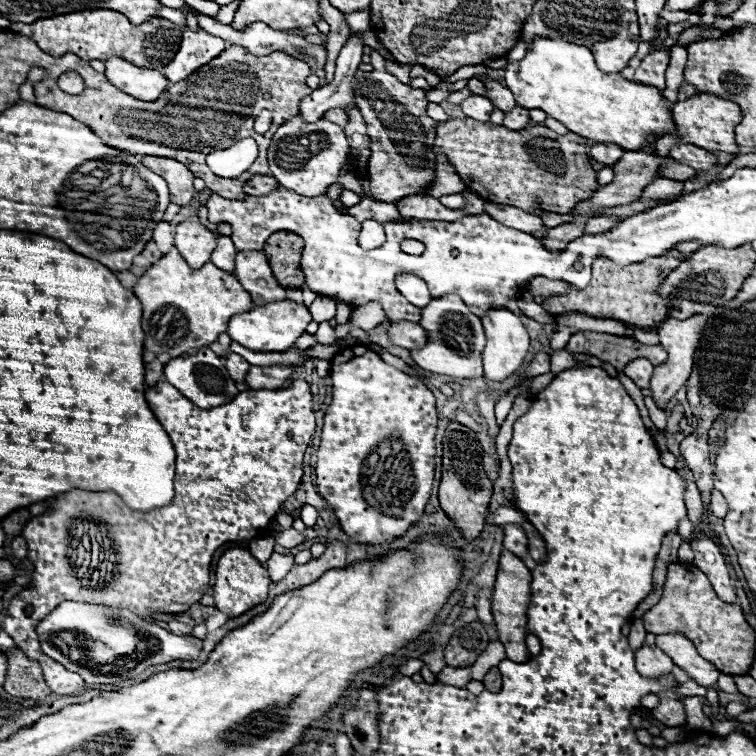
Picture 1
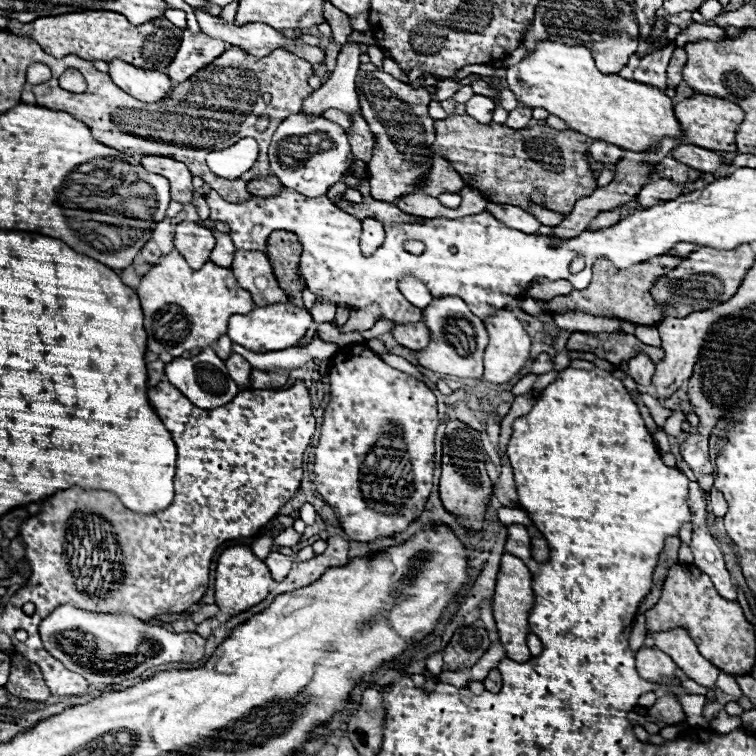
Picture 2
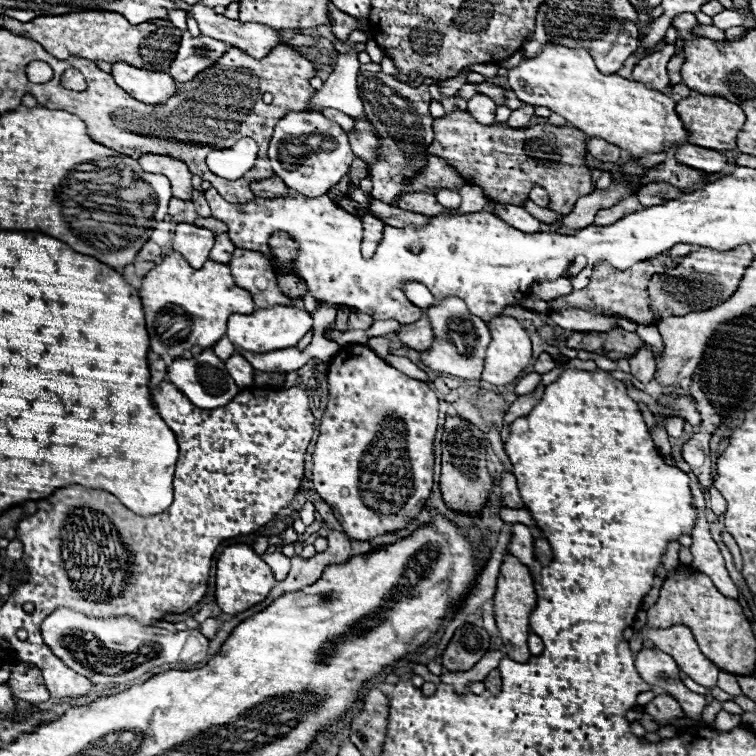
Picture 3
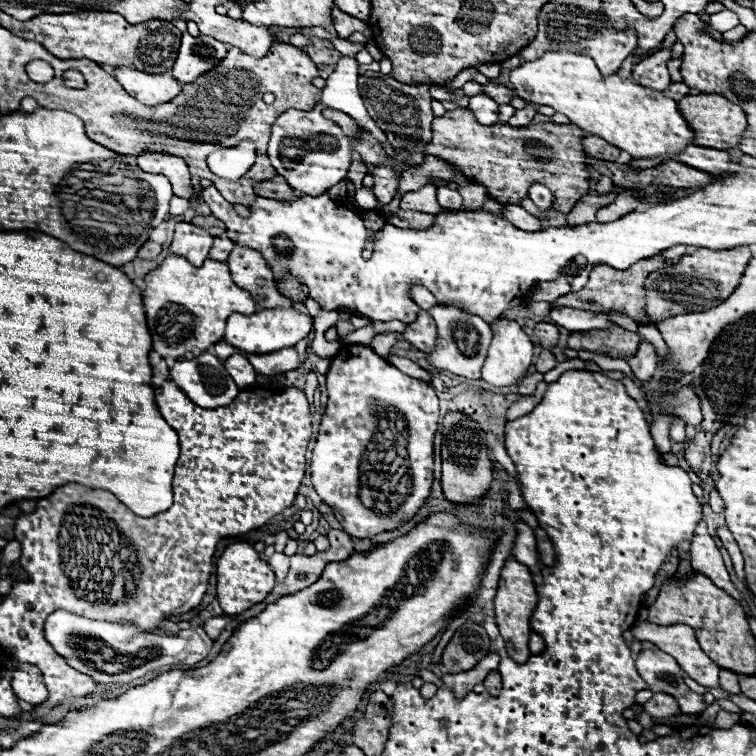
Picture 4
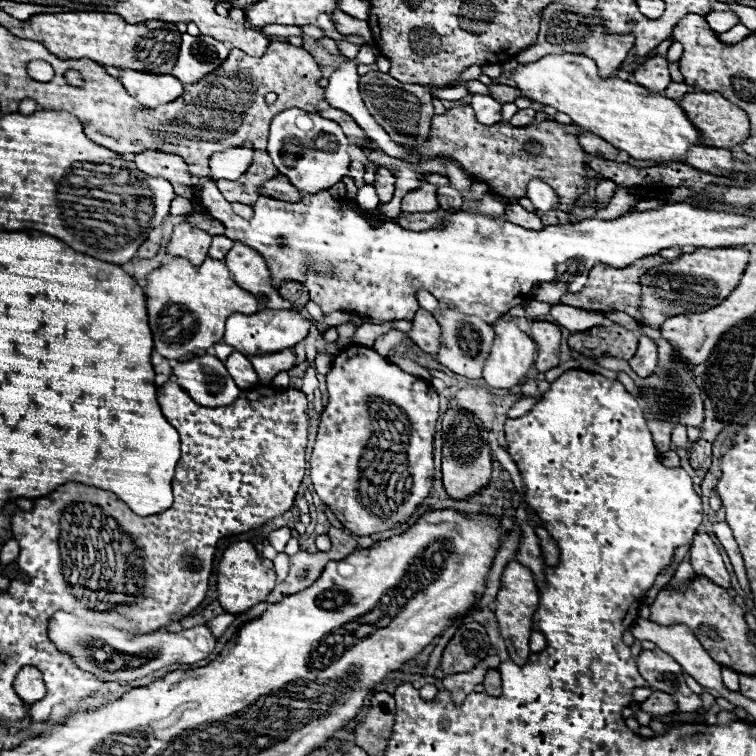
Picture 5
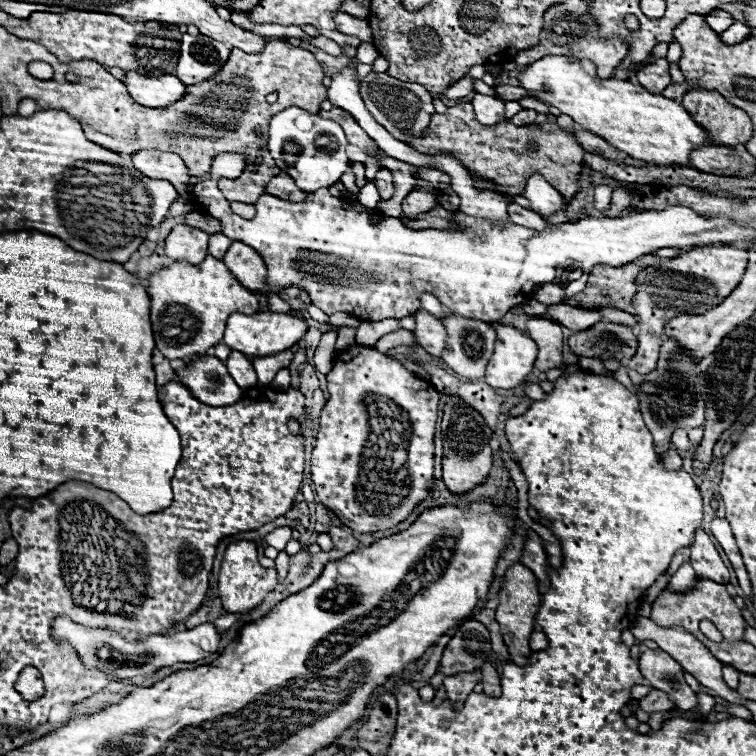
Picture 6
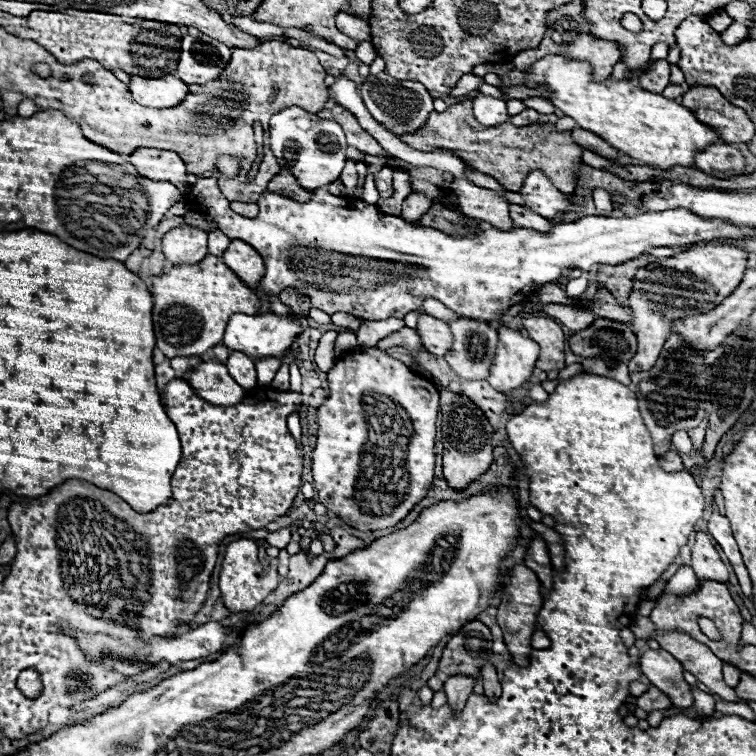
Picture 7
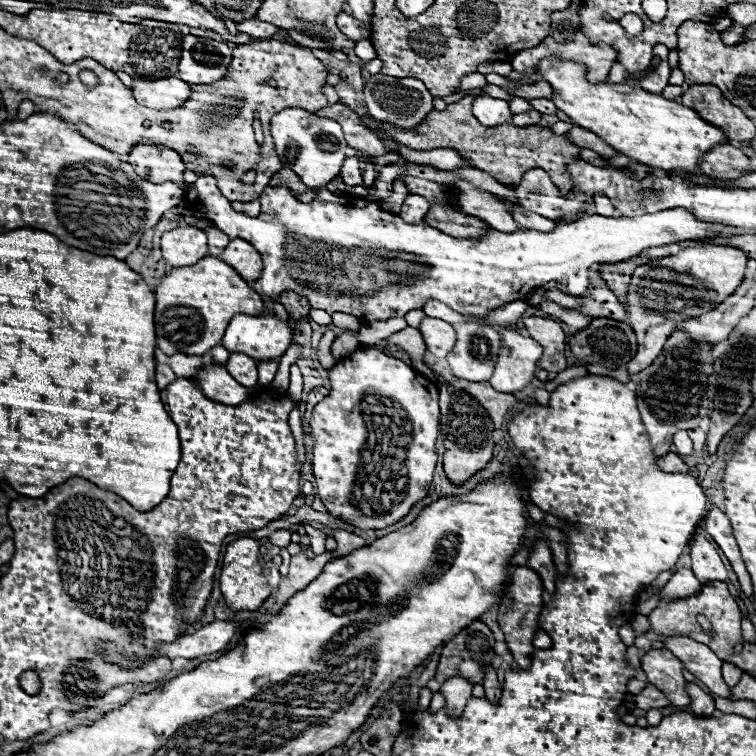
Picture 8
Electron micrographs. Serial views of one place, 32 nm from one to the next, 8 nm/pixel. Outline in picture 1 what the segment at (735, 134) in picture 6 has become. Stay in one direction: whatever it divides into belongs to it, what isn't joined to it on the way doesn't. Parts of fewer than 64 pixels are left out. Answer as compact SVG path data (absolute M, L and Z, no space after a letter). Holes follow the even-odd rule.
M694 94L688 100L676 102L672 106L672 120L676 120L676 136L662 136L656 144L658 154L656 156L668 156L668 150L676 142L690 142L694 146L700 146L708 152L728 152L728 154L738 154L738 144L734 140L734 128L740 122L740 108L714 94Z

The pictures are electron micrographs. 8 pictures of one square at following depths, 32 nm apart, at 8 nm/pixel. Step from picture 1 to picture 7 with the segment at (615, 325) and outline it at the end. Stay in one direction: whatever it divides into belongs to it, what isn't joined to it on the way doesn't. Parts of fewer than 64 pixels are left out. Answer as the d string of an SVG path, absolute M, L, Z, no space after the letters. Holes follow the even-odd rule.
M546 304L544 312L574 332L580 332L588 328L594 320L598 320L596 314L590 314L580 308L572 308L572 306L560 306L560 304Z

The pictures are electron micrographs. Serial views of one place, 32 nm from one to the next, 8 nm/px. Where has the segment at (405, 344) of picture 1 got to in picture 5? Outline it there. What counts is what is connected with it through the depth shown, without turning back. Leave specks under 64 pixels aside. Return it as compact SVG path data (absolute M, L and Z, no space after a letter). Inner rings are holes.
M422 308L416 314L416 320L412 322L412 328L406 332L408 338L424 352L436 354L440 348L440 326L434 320L430 312L424 312Z

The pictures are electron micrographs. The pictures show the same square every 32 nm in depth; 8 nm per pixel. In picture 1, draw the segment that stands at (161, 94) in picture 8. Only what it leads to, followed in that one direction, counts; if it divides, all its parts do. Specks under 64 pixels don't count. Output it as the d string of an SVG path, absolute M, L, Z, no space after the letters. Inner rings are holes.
M118 56L104 60L104 66L104 74L114 86L144 102L154 102L168 86L168 80L160 70L140 68L136 64L120 60Z

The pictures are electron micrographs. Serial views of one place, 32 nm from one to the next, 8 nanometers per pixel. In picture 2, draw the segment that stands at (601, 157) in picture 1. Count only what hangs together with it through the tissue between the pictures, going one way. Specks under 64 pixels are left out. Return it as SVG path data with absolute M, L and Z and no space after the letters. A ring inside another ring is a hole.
M594 140L594 142L590 144L590 154L592 154L592 158L598 160L598 162L616 164L616 160L622 158L622 148L616 148L614 144L608 144L608 142Z

